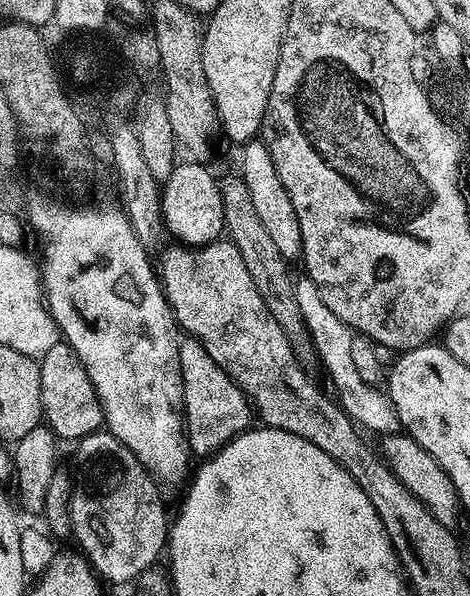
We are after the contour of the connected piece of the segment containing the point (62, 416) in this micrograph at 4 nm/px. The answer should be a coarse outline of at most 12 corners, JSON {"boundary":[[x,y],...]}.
{"boundary":[[58,342],[39,360],[46,425],[80,440],[104,423],[93,382]]}

